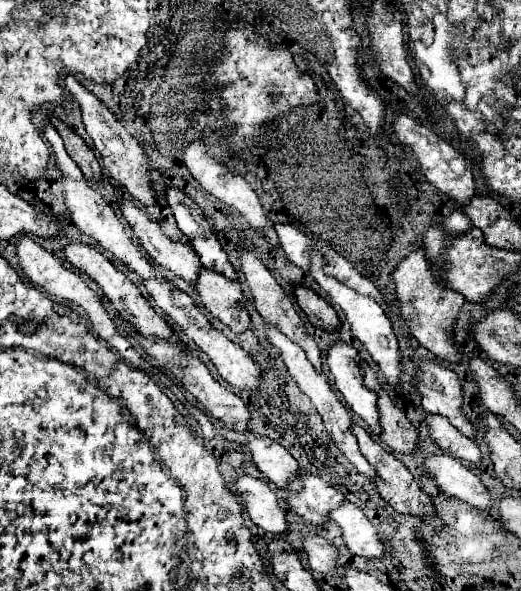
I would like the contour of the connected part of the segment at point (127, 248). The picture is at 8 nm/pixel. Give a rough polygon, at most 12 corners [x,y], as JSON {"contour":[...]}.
{"contour":[[54,126],[52,144],[74,226],[140,280],[164,278],[84,180]]}

